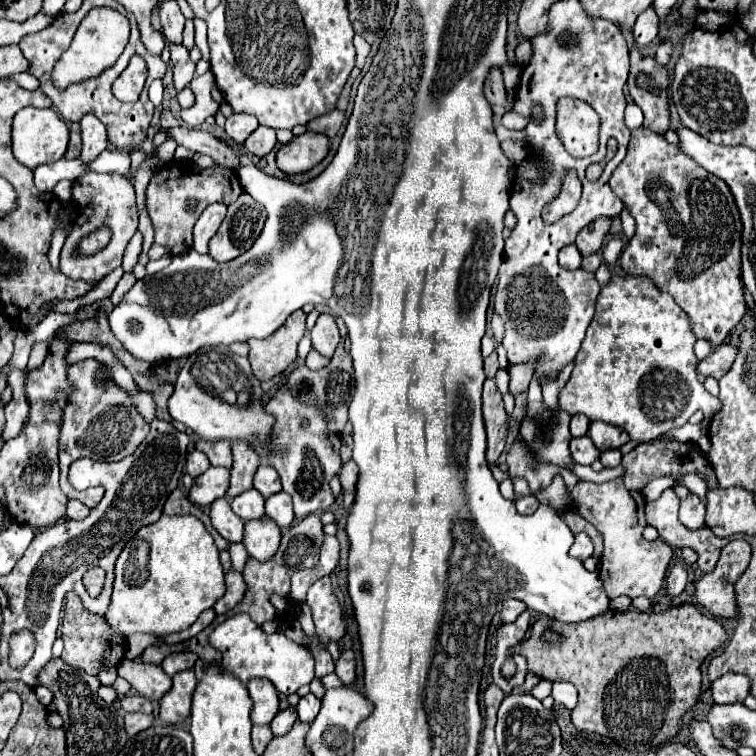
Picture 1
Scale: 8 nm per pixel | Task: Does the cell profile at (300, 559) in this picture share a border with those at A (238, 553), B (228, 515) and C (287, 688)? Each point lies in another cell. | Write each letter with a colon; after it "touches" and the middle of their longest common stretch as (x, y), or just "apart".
A: touches (244, 564)
B: apart
C: touches (248, 615)

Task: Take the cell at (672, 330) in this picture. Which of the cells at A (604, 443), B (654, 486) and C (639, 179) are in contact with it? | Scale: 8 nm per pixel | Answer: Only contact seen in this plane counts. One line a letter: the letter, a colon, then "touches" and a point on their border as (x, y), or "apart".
A: touches (613, 425)
B: apart
C: touches (666, 293)

